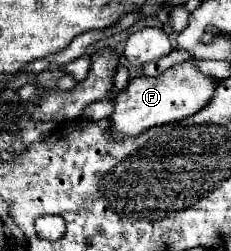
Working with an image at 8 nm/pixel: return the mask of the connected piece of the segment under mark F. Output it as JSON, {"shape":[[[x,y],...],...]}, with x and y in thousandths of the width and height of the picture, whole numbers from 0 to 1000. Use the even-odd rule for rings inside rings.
{"shape":[[[775,251],[697,291],[688,307],[593,307],[558,323],[558,347],[506,363],[489,386],[489,450],[472,474],[463,538],[489,562],[532,546],[593,546],[671,498],[758,490],[827,450],[853,450],[922,386],[931,315],[853,283],[827,251]]]}

